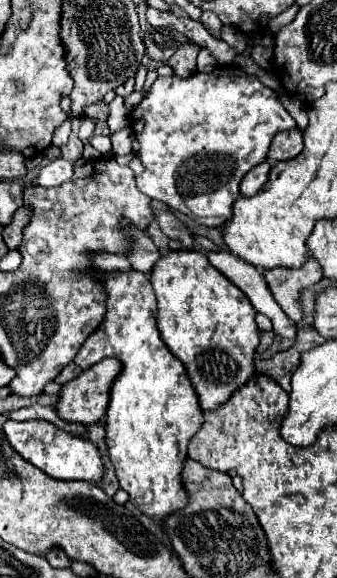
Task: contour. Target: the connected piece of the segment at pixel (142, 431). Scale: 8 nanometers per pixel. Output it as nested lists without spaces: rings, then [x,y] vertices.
[[[140,271],[130,273],[104,273],[106,279],[106,293],[108,293],[108,313],[104,321],[100,323],[98,331],[94,331],[86,343],[82,345],[82,351],[74,357],[74,363],[80,369],[88,369],[94,363],[116,357],[122,361],[122,373],[112,385],[110,391],[110,405],[106,413],[106,439],[110,447],[110,457],[116,467],[116,475],[120,481],[120,487],[130,495],[130,501],[150,519],[164,521],[172,513],[184,509],[188,505],[188,493],[182,485],[182,467],[186,461],[186,447],[192,439],[192,435],[202,427],[204,413],[198,403],[198,395],[188,379],[186,367],[182,361],[172,355],[172,351],[162,341],[158,327],[156,327],[156,295],[150,285],[150,279]]]

